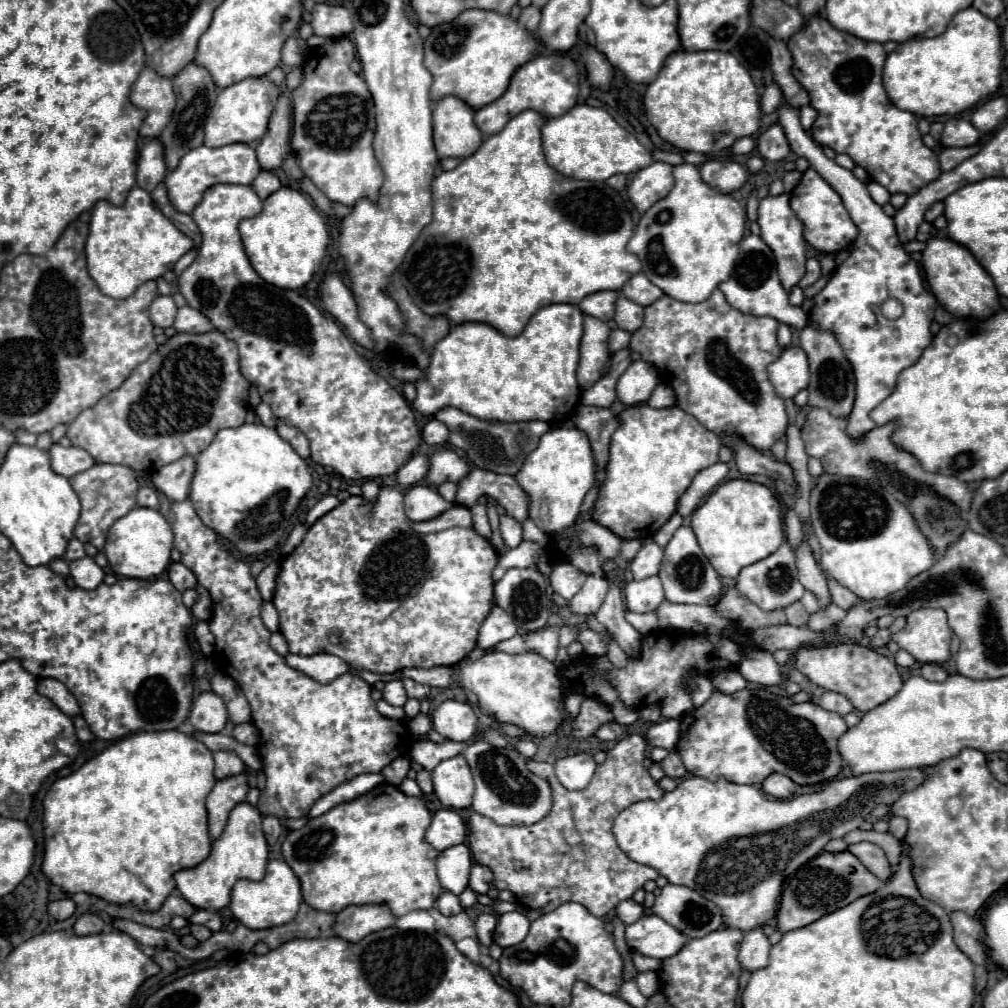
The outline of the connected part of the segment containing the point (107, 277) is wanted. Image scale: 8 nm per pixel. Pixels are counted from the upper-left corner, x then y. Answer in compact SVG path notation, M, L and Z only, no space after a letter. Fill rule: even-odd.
M134 187L122 207L116 207L108 201L96 203L86 239L88 273L104 295L124 299L142 283L158 279L170 271L174 263L192 249L192 245L192 239L174 227L172 221L158 209L150 193Z

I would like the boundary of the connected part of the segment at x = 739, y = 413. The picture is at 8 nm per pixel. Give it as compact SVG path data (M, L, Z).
M716 289L710 299L702 303L682 303L662 295L644 309L644 325L632 333L630 347L632 351L638 351L644 361L656 365L662 381L674 389L682 411L694 415L706 429L718 433L720 437L738 435L758 451L768 451L780 437L784 437L788 425L784 399L776 395L766 375L766 367L782 353L776 329L778 321L772 317L744 315L730 307L720 289Z

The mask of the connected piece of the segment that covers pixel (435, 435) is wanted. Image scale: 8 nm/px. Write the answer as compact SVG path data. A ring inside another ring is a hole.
M430 419L422 429L422 439L430 445L442 445L448 441L448 429L442 421Z

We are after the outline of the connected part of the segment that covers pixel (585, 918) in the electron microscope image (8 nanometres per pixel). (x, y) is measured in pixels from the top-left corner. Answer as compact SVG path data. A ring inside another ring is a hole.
M564 903L558 909L532 921L526 939L514 947L506 947L500 957L500 977L506 979L512 987L522 989L532 1003L566 1007L570 1005L570 989L576 981L586 981L590 987L602 993L616 993L622 985L622 957L614 947L612 933L604 929L604 919L592 917L586 907L578 903Z

